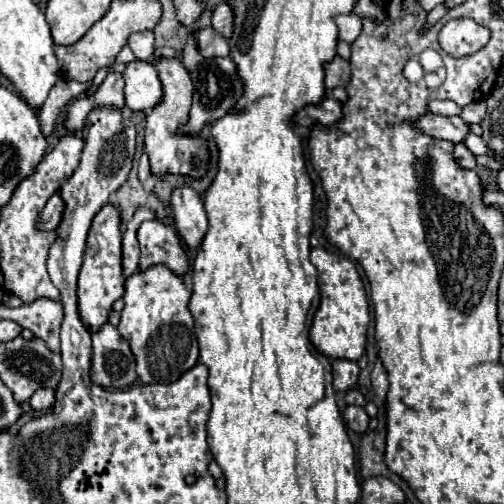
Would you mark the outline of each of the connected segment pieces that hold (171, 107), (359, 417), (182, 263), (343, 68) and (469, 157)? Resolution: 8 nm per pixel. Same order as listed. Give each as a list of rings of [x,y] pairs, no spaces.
[[[158,57],[154,59],[158,77],[162,81],[162,101],[148,113],[146,119],[146,153],[150,157],[150,167],[154,175],[164,175],[164,173],[180,173],[180,175],[190,175],[190,177],[202,177],[208,171],[208,145],[204,139],[198,137],[184,137],[178,135],[176,129],[188,119],[188,109],[192,103],[192,79],[182,65],[180,59],[166,59]]]
[[[346,407],[344,409],[344,421],[356,433],[364,433],[368,429],[368,415],[362,407]]]
[[[144,221],[138,229],[140,243],[140,271],[154,265],[166,265],[178,277],[190,273],[186,247],[178,233],[162,221]]]
[[[334,57],[332,63],[326,65],[326,89],[344,87],[350,81],[350,63],[342,57]]]
[[[458,143],[458,145],[454,147],[454,159],[456,159],[456,163],[458,163],[462,169],[472,169],[472,167],[476,167],[474,155],[472,155],[462,143]]]

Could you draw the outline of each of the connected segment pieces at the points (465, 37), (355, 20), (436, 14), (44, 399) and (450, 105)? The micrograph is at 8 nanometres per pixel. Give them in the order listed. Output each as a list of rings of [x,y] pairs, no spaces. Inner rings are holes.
[[[468,17],[448,21],[438,35],[440,47],[450,57],[472,55],[474,51],[480,51],[488,41],[490,41],[490,29],[478,25]]]
[[[354,13],[352,15],[338,15],[336,25],[340,29],[340,39],[346,43],[354,43],[362,31],[362,21]]]
[[[436,5],[430,13],[428,13],[428,17],[426,17],[426,23],[424,23],[424,27],[422,27],[422,31],[428,31],[438,19],[442,19],[446,15],[446,9],[444,9],[444,5]]]
[[[38,389],[32,397],[30,397],[30,407],[34,411],[48,411],[54,403],[54,389]]]
[[[430,101],[428,111],[438,115],[460,115],[460,107],[454,101]]]

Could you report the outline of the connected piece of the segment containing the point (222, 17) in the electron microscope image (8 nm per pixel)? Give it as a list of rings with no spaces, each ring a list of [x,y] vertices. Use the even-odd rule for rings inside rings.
[[[220,3],[212,13],[212,29],[222,37],[232,35],[232,9],[226,3]]]

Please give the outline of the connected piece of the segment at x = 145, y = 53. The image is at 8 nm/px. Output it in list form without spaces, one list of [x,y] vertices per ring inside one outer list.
[[[152,31],[132,33],[128,37],[128,47],[136,55],[136,59],[142,59],[142,61],[152,59],[152,55],[154,55],[154,35],[152,35]]]

